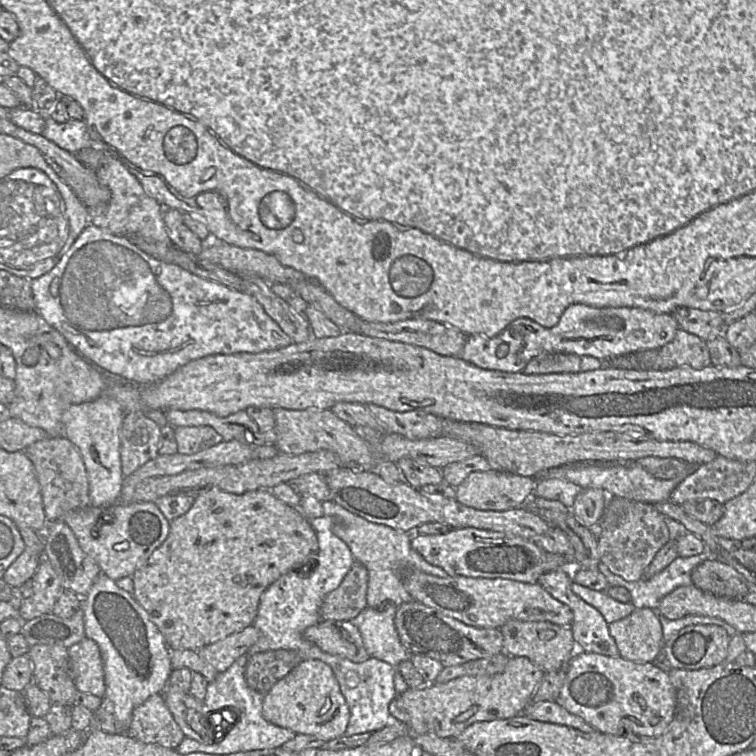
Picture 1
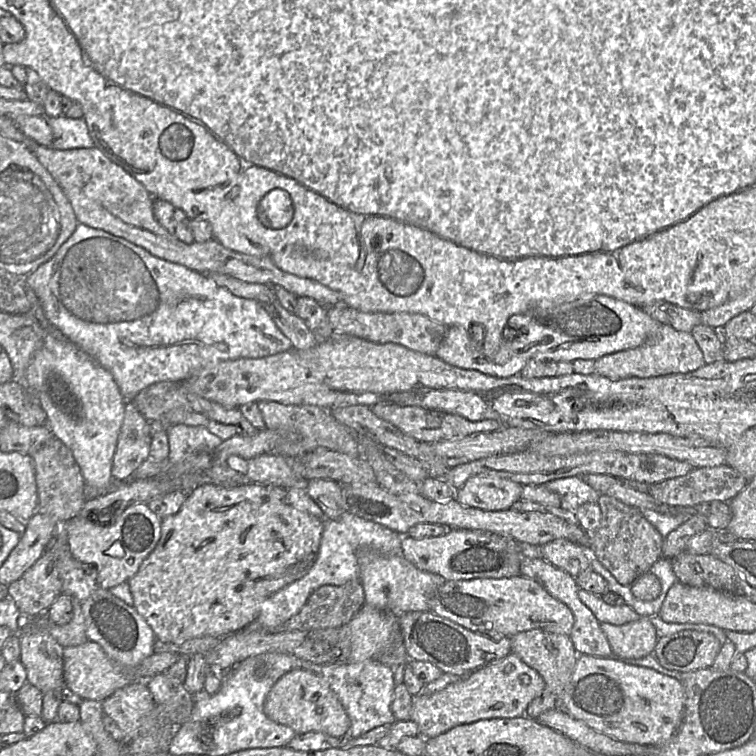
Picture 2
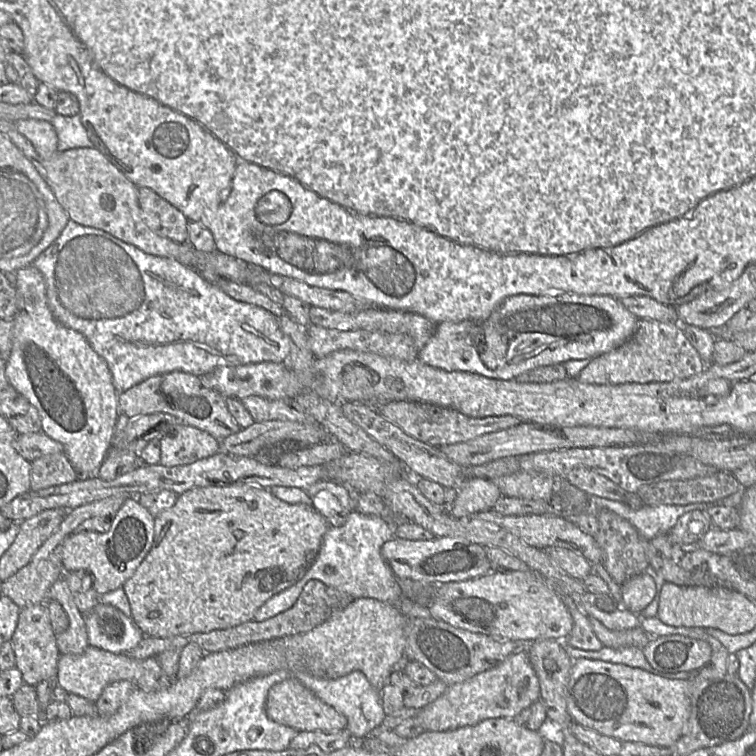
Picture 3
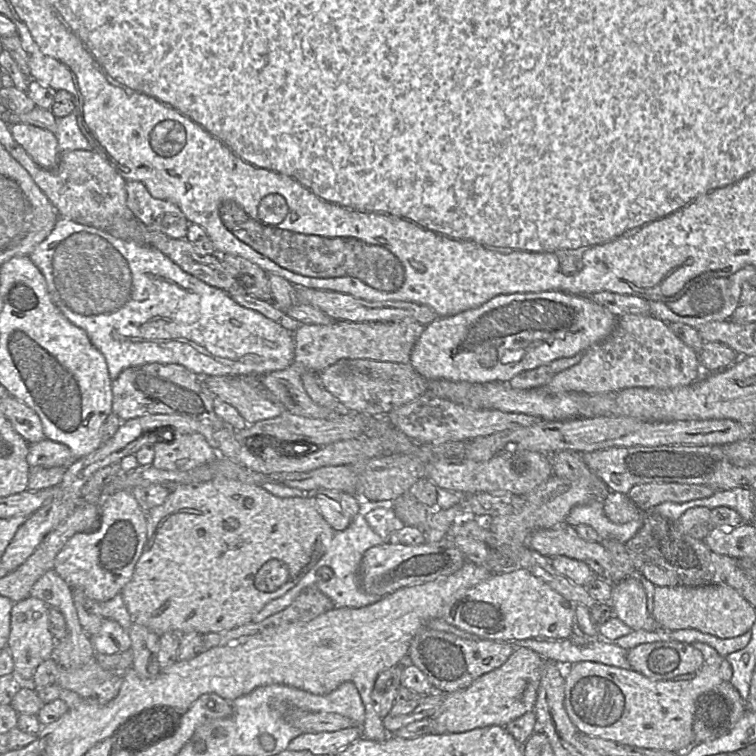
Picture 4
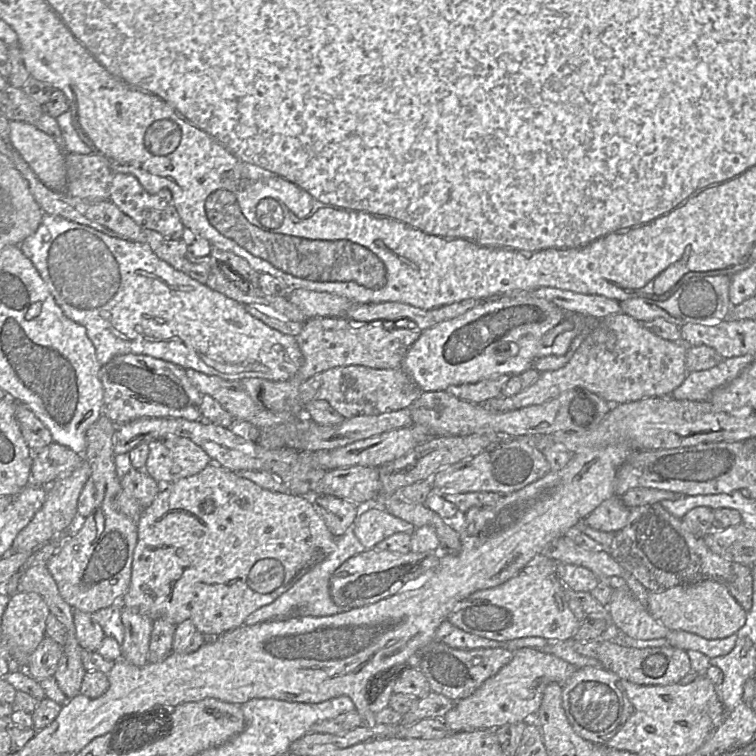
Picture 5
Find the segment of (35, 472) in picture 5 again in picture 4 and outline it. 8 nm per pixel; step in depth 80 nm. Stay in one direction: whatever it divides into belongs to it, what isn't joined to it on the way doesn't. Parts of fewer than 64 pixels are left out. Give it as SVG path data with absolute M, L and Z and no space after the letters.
M47 438L29 444L26 459L30 467L42 466L46 468L68 468L77 460L67 445Z

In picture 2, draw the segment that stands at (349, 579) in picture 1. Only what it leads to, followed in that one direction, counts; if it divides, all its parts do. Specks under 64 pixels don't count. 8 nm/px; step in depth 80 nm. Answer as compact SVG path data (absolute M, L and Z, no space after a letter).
M353 579L340 586L323 585L308 598L302 609L280 628L280 632L316 631L338 629L348 623L365 604L364 589L359 579Z

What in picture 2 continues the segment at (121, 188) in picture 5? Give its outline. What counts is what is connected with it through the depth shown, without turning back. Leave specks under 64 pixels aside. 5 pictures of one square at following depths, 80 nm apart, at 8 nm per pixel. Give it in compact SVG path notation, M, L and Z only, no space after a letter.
M154 198L153 213L160 225L177 240L186 244L194 242L193 234L188 225L189 219L181 209L165 200Z

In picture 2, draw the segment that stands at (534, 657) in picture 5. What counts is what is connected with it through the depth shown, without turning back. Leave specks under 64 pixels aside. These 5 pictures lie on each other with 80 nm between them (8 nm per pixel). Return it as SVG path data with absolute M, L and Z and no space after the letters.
M510 652L503 659L472 671L440 691L431 695L412 696L410 719L417 724L420 736L433 738L456 726L483 719L523 716L529 703L544 688L541 675Z

